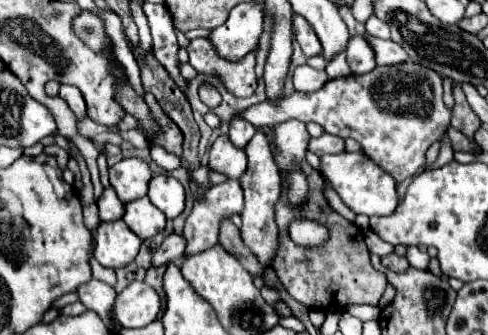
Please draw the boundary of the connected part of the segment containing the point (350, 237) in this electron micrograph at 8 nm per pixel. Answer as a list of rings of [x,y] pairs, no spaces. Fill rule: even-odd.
[[[308,162],[300,164],[300,170],[304,176],[308,176],[308,198],[302,206],[288,204],[288,188],[286,188],[286,176],[282,180],[282,196],[276,204],[276,224],[280,230],[278,236],[278,250],[270,266],[278,274],[280,282],[288,290],[288,294],[304,304],[310,310],[324,310],[324,312],[344,312],[350,304],[372,304],[376,306],[384,288],[386,288],[386,276],[380,272],[372,272],[370,266],[370,252],[364,242],[362,230],[344,220],[338,212],[332,210],[324,196],[324,178],[318,170],[314,170]],[[292,210],[300,210],[300,216],[294,216]],[[292,218],[312,218],[318,222],[328,224],[330,238],[326,246],[320,248],[302,248],[296,246],[290,236],[284,232],[284,222],[290,222]]]

